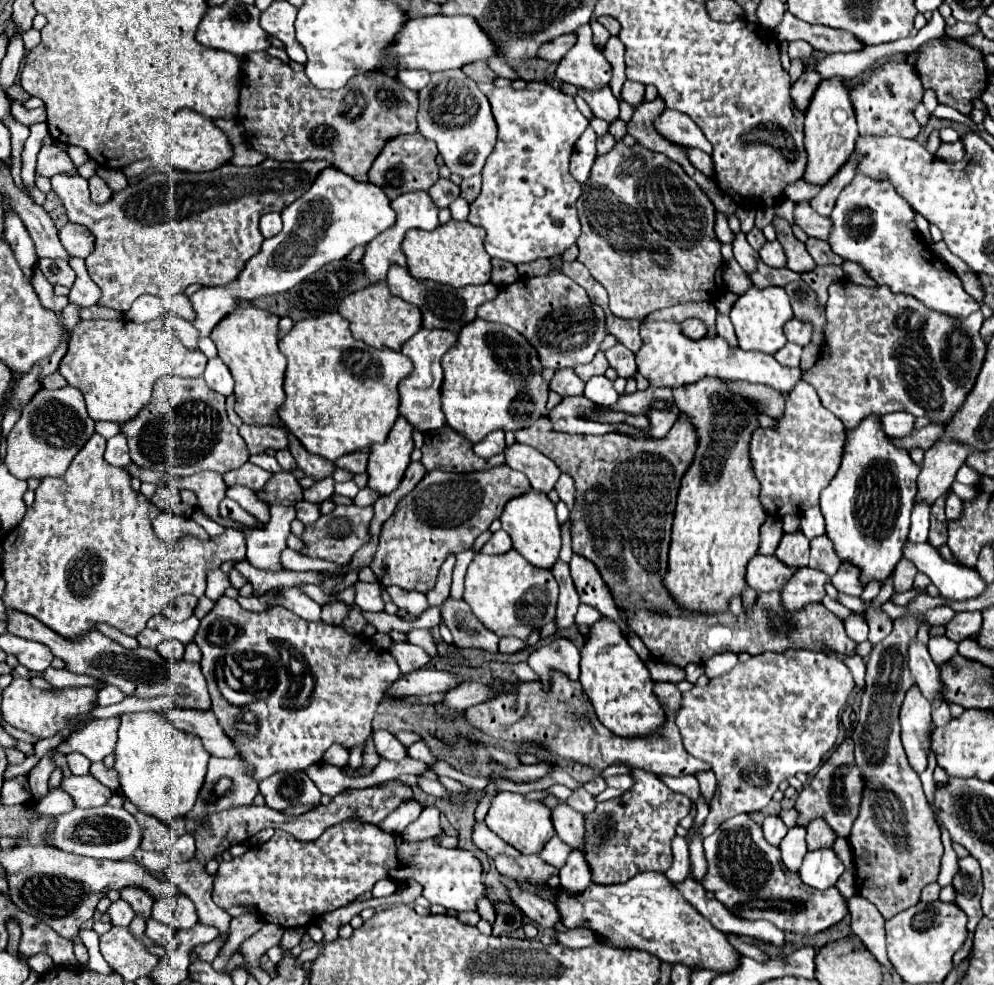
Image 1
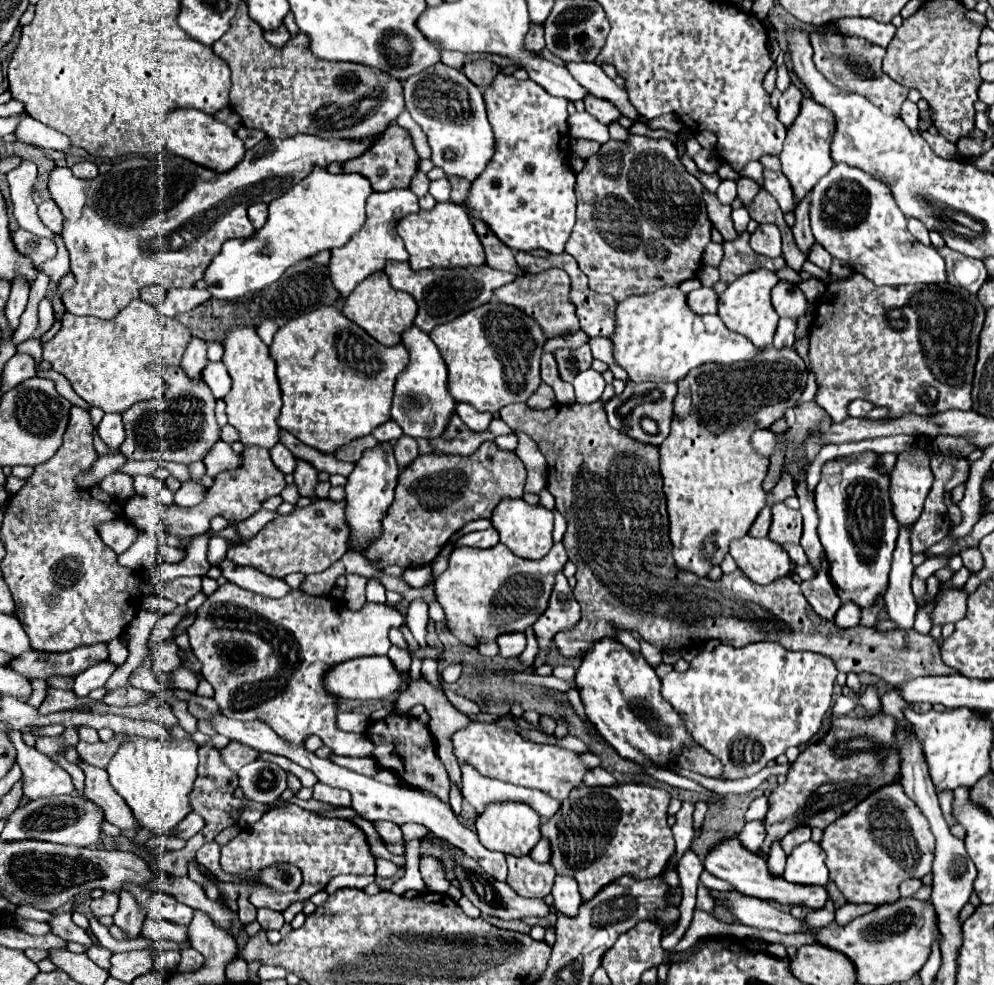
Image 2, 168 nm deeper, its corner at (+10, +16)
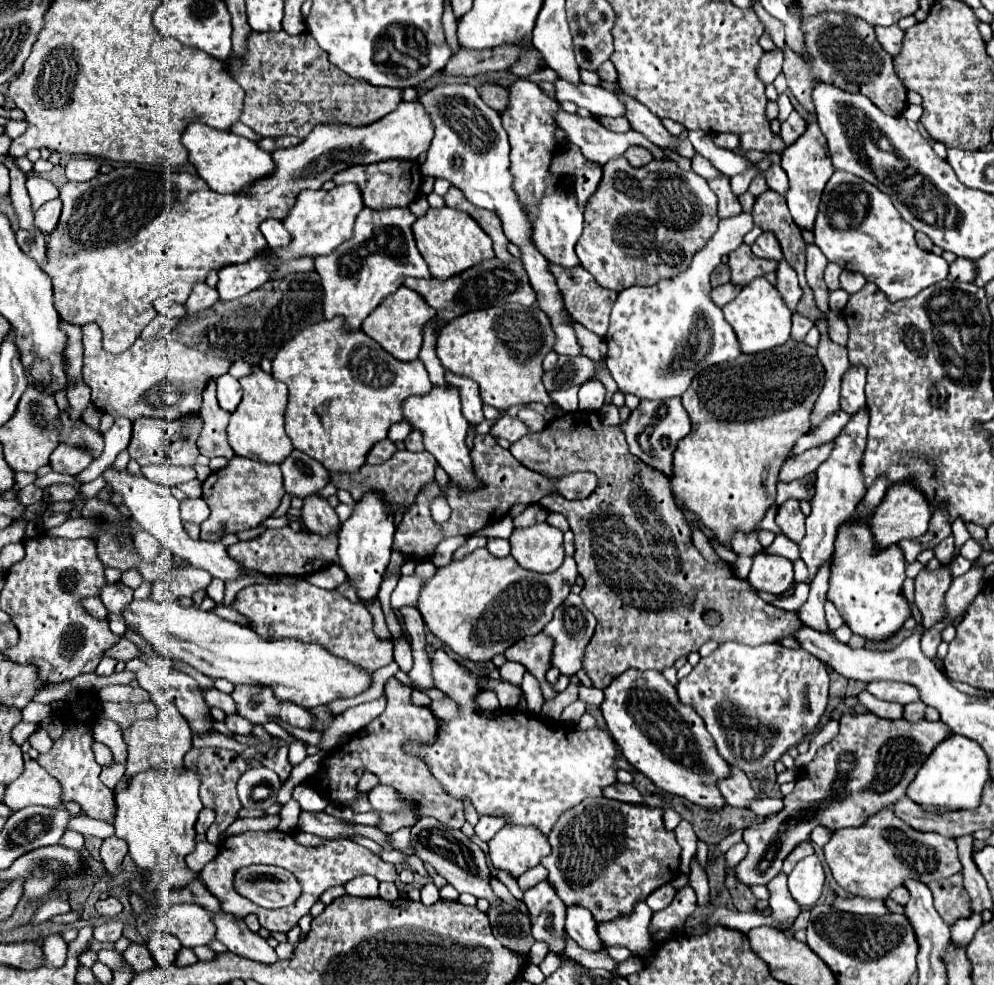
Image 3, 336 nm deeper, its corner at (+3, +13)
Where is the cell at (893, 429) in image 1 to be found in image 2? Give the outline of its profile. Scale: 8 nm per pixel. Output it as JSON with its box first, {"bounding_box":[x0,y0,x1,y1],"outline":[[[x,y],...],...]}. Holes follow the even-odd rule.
{"bounding_box":[849,400,875,418],"outline":[[[855,400],[851,406],[849,406],[849,414],[851,416],[857,416],[857,418],[865,418],[875,406],[871,406],[869,402],[863,402],[863,400]]]}

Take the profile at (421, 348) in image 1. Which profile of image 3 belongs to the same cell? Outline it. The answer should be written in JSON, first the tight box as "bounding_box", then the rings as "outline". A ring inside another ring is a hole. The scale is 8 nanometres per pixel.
{"bounding_box":[404,387,484,491],"outline":[[[432,387],[432,391],[424,397],[410,397],[404,401],[404,419],[412,423],[414,429],[420,429],[424,435],[424,445],[426,451],[430,451],[440,467],[448,473],[450,481],[462,489],[462,491],[474,491],[482,489],[484,483],[474,475],[472,459],[470,459],[470,449],[466,447],[466,431],[468,431],[468,421],[462,415],[460,409],[460,397],[456,393],[456,387]]]}

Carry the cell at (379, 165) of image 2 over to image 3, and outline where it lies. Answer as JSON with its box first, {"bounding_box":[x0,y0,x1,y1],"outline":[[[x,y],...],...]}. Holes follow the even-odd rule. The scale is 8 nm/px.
{"bounding_box":[332,161,422,209],"outline":[[[382,161],[382,163],[372,163],[372,165],[354,165],[348,167],[332,177],[336,185],[344,183],[354,183],[360,187],[364,205],[368,209],[388,209],[388,207],[408,207],[420,193],[420,183],[422,183],[422,173],[418,163],[410,161]]]}

